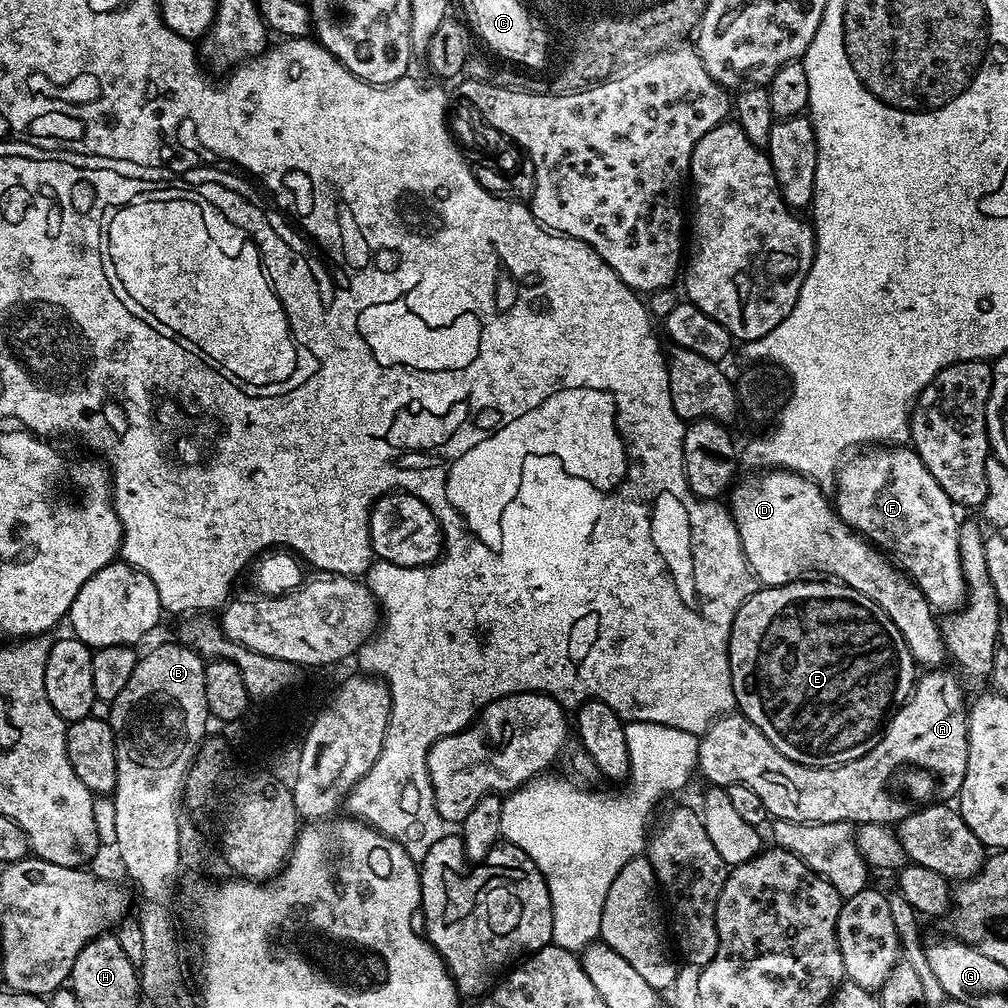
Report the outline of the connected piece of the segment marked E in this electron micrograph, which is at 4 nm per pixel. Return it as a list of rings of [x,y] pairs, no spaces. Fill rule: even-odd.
[[[801,578],[790,584],[773,588],[760,586],[753,591],[751,596],[744,599],[730,630],[728,665],[732,671],[732,693],[736,699],[739,715],[754,722],[754,726],[758,726],[758,730],[762,730],[762,734],[766,734],[766,738],[770,738],[772,745],[778,750],[782,750],[782,754],[786,754],[786,758],[790,758],[790,762],[798,762],[802,766],[829,768],[846,762],[854,762],[871,750],[874,737],[881,731],[885,721],[889,719],[894,706],[911,697],[912,689],[918,679],[918,665],[912,659],[898,626],[894,626],[894,622],[890,622],[890,618],[886,614],[886,610],[882,610],[882,606],[878,606],[870,598],[866,598],[866,594],[854,590],[848,584],[841,584],[835,579],[808,579],[810,578]]]

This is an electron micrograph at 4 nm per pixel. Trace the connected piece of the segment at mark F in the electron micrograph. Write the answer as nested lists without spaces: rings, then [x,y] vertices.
[[[868,446],[849,455],[834,477],[835,492],[834,507],[841,520],[907,572],[933,609],[955,610],[965,603],[966,589],[958,550],[962,520],[956,517],[957,505],[953,504],[946,490],[934,482],[934,474],[926,470],[922,458],[918,458],[911,447]]]

